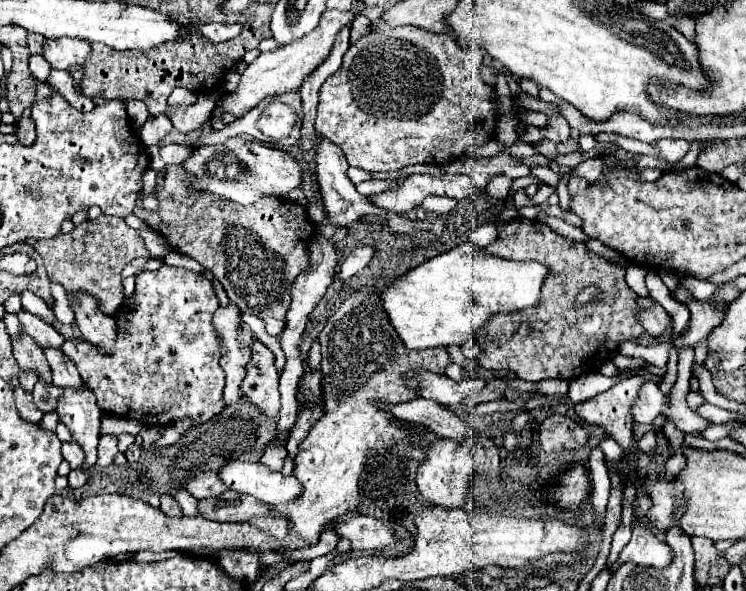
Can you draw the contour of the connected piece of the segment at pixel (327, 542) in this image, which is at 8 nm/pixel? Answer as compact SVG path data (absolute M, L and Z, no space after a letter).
M329 521L323 527L320 533L319 543L314 546L309 546L303 549L294 551L276 551L285 560L300 561L300 560L312 560L316 557L323 556L331 552L339 541L339 536L332 529L333 521Z

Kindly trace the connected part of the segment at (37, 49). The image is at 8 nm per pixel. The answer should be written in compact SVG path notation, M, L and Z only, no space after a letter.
M30 33L27 39L28 48L31 55L40 54L43 52L43 44L46 38L40 34Z

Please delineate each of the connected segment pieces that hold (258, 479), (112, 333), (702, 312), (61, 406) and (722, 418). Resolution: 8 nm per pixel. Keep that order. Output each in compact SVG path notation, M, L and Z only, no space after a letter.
M228 462L218 476L224 484L240 494L252 494L268 504L296 502L302 496L302 484L294 476L282 476L280 472L270 472L260 462Z
M78 294L78 306L74 310L76 322L80 326L82 338L96 344L104 352L110 352L114 348L116 338L116 322L110 316L104 316L96 308L96 300L88 294Z
M688 300L686 302L692 318L690 328L680 338L674 340L676 350L682 348L694 348L698 342L702 342L718 324L722 324L724 312L728 308L726 302L714 302L714 300Z
M84 388L84 390L64 390L64 394L58 400L58 418L66 428L70 430L72 438L82 446L86 460L84 464L94 464L96 462L96 450L100 442L100 416L102 410L96 404L94 394Z
M704 402L697 408L696 412L703 418L709 419L714 424L729 422L729 412L725 409L718 408L708 402Z

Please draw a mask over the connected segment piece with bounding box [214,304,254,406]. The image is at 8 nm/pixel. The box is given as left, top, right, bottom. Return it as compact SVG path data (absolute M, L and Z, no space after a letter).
M230 304L226 308L218 308L214 312L214 326L222 336L222 352L224 352L224 356L222 356L220 364L222 364L222 370L226 372L226 380L228 380L228 384L224 388L224 402L226 402L226 406L230 406L230 404L240 400L240 382L244 378L244 364L250 360L250 344L252 344L254 332L242 322L240 312L238 312L238 308L234 304Z

